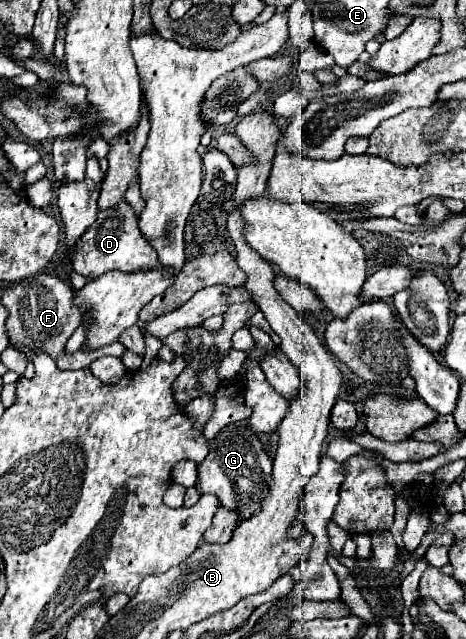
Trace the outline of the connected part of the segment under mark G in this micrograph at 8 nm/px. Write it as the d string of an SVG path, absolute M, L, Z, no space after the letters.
M248 421L230 423L222 427L212 441L208 441L210 453L198 463L198 481L202 493L216 495L228 509L242 511L240 521L260 511L260 501L268 495L268 479L272 475L272 457L264 451L260 437L248 427Z

